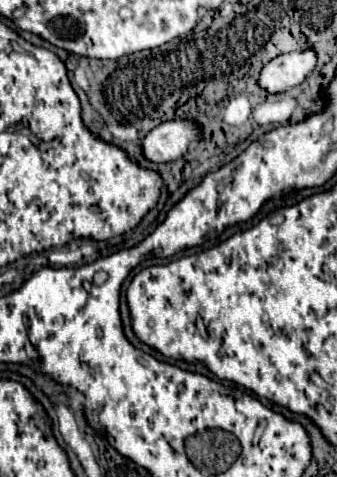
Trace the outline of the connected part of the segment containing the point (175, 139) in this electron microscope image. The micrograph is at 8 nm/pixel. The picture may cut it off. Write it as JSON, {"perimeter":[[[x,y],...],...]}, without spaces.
{"perimeter":[[[166,121],[146,133],[142,139],[142,155],[152,163],[168,163],[182,157],[200,129],[192,121]]]}

